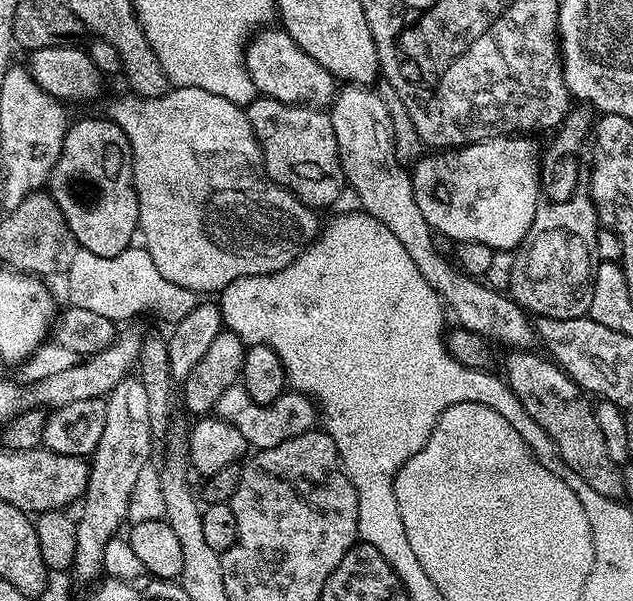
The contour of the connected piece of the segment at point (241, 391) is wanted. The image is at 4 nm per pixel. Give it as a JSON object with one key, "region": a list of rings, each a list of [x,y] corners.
{"region":[[[240,382],[223,391],[214,412],[221,420],[230,422],[234,430],[241,432],[242,438],[246,438],[246,442],[256,450],[278,446],[278,442],[284,442],[303,432],[313,431],[318,424],[317,405],[312,397],[305,396],[303,392],[285,390],[269,404],[259,404]]]}

